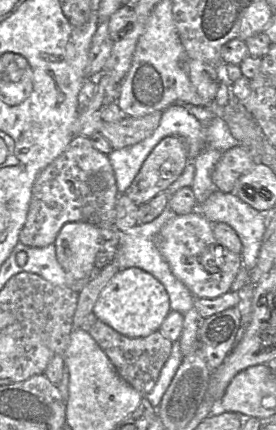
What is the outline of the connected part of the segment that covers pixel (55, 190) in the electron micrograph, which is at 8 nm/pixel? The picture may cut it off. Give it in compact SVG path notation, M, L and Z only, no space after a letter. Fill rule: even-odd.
M74 136L65 151L36 177L26 222L20 232L19 240L26 246L46 247L55 242L60 229L67 222L88 222L100 230L115 230L116 202L119 195L108 156L95 149L89 137Z

